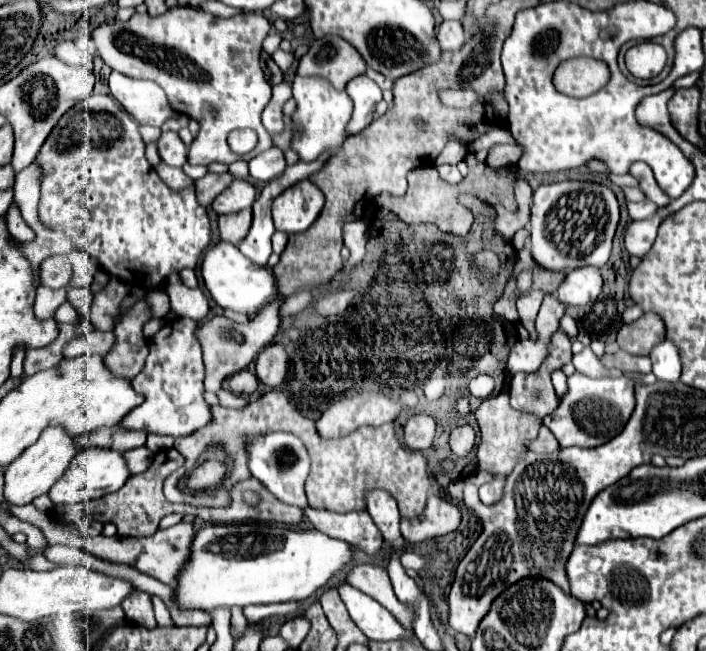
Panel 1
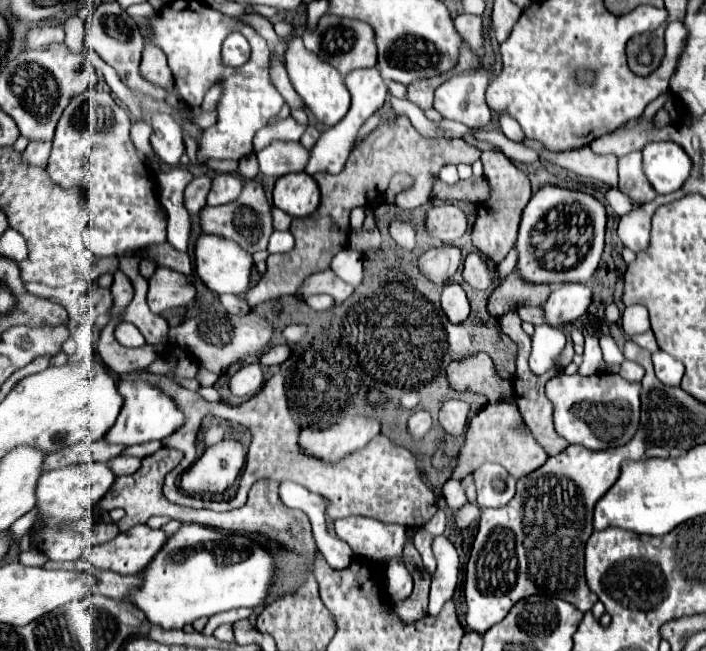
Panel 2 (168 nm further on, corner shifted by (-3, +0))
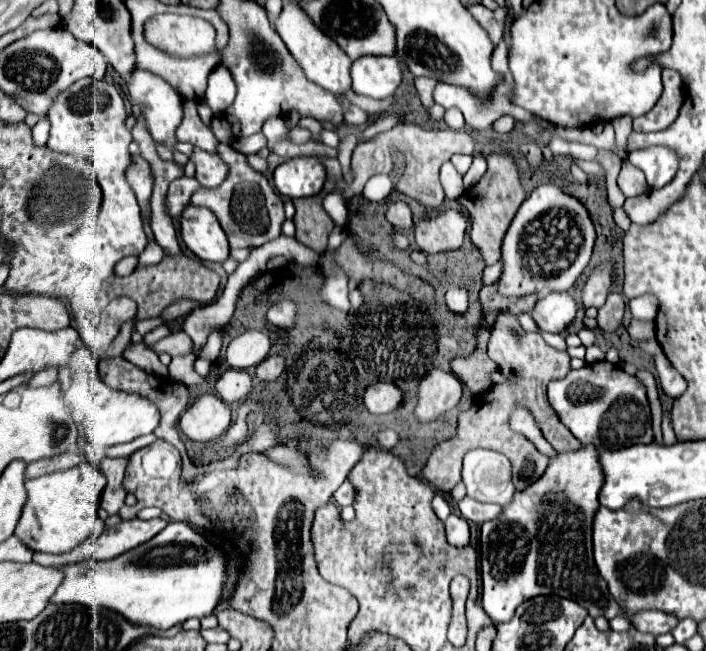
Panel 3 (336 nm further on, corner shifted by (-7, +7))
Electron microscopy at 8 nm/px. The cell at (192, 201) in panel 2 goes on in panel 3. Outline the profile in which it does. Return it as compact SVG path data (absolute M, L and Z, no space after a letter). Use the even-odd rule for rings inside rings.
M181 176L177 180L171 182L169 192L167 192L167 208L173 220L177 220L181 216L181 212L189 206L191 196L199 190L199 182L195 178L189 176Z

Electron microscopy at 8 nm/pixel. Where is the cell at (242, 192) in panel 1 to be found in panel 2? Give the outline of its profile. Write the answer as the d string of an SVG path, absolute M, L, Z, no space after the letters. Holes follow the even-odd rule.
M219 173L211 179L211 191L207 195L207 205L225 205L235 201L243 189L243 179L235 173Z

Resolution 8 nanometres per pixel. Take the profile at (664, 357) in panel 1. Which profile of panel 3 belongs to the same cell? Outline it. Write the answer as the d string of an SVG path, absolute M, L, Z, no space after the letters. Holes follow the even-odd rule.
M657 352L653 358L655 358L655 368L657 368L657 374L659 374L659 382L661 382L663 392L669 398L681 396L687 388L685 378L677 372L677 368L667 360L667 356L663 352Z

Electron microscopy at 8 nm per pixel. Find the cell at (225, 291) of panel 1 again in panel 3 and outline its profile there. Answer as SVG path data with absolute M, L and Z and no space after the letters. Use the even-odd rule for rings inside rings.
M189 204L187 210L183 210L181 236L187 248L203 262L223 264L231 258L227 234L207 208L195 208L193 204Z

